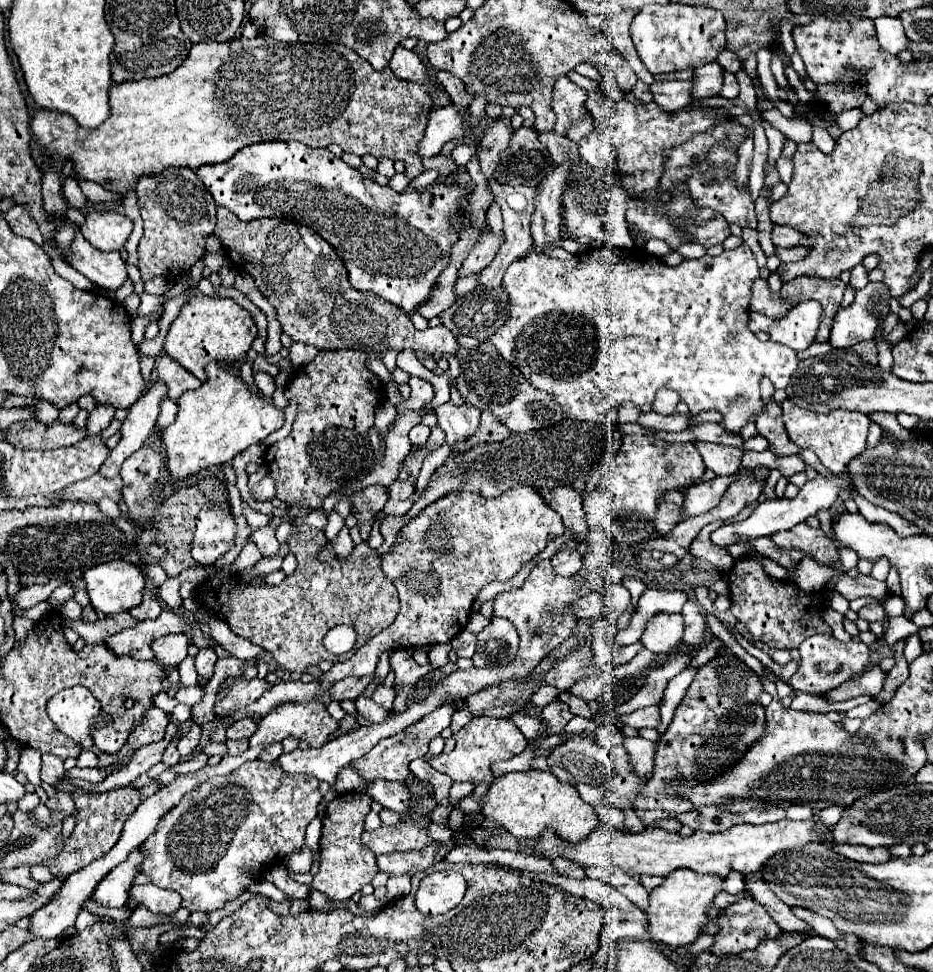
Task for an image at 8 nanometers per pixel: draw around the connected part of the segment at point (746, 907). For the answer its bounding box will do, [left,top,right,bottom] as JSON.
[711,897,781,955]

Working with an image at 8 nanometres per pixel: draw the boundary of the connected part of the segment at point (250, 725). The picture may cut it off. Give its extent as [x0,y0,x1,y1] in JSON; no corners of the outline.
[227,719,257,739]

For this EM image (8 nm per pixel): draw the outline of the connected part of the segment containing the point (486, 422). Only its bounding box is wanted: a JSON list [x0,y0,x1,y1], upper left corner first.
[457,411,511,451]

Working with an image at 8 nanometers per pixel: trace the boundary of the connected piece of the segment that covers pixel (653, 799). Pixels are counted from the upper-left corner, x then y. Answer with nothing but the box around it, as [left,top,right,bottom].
[637,653,765,825]

